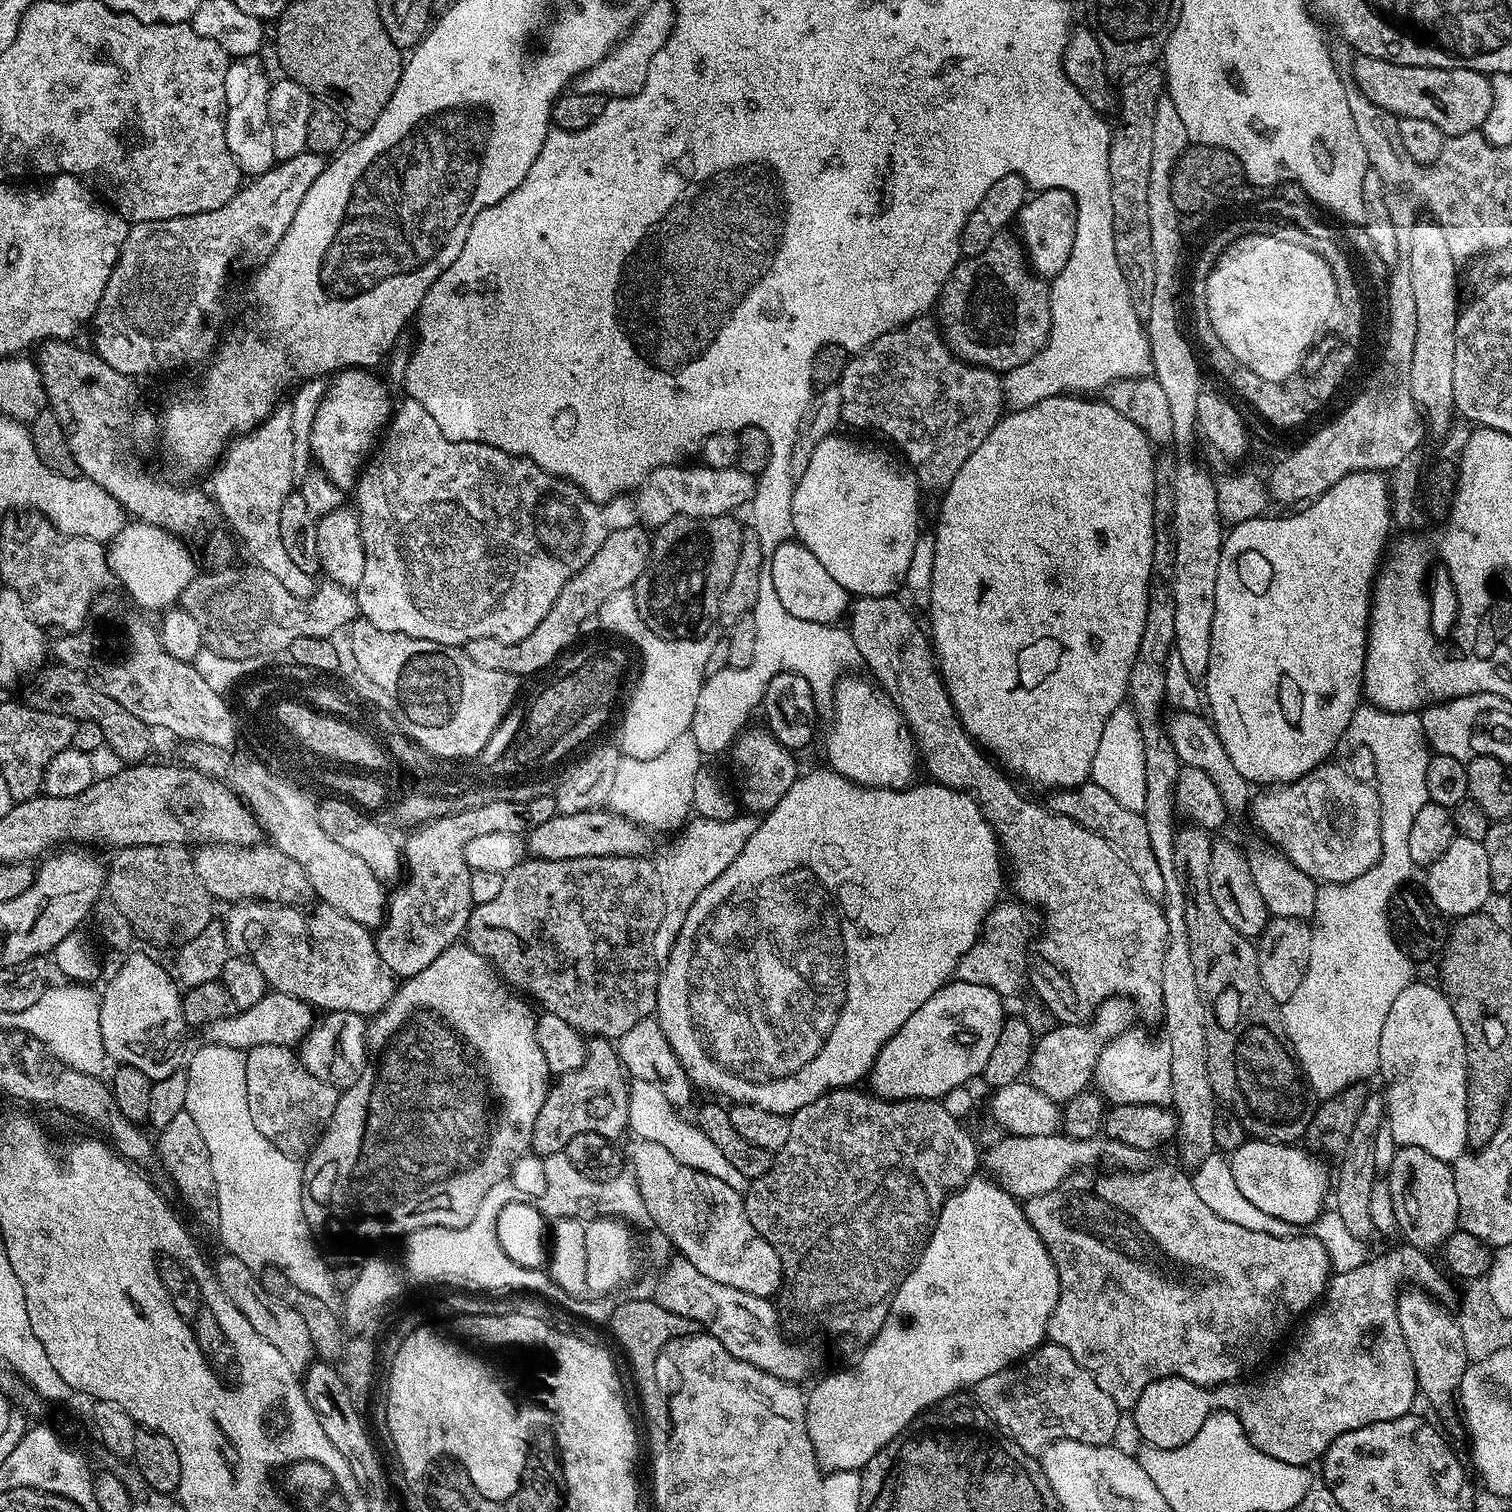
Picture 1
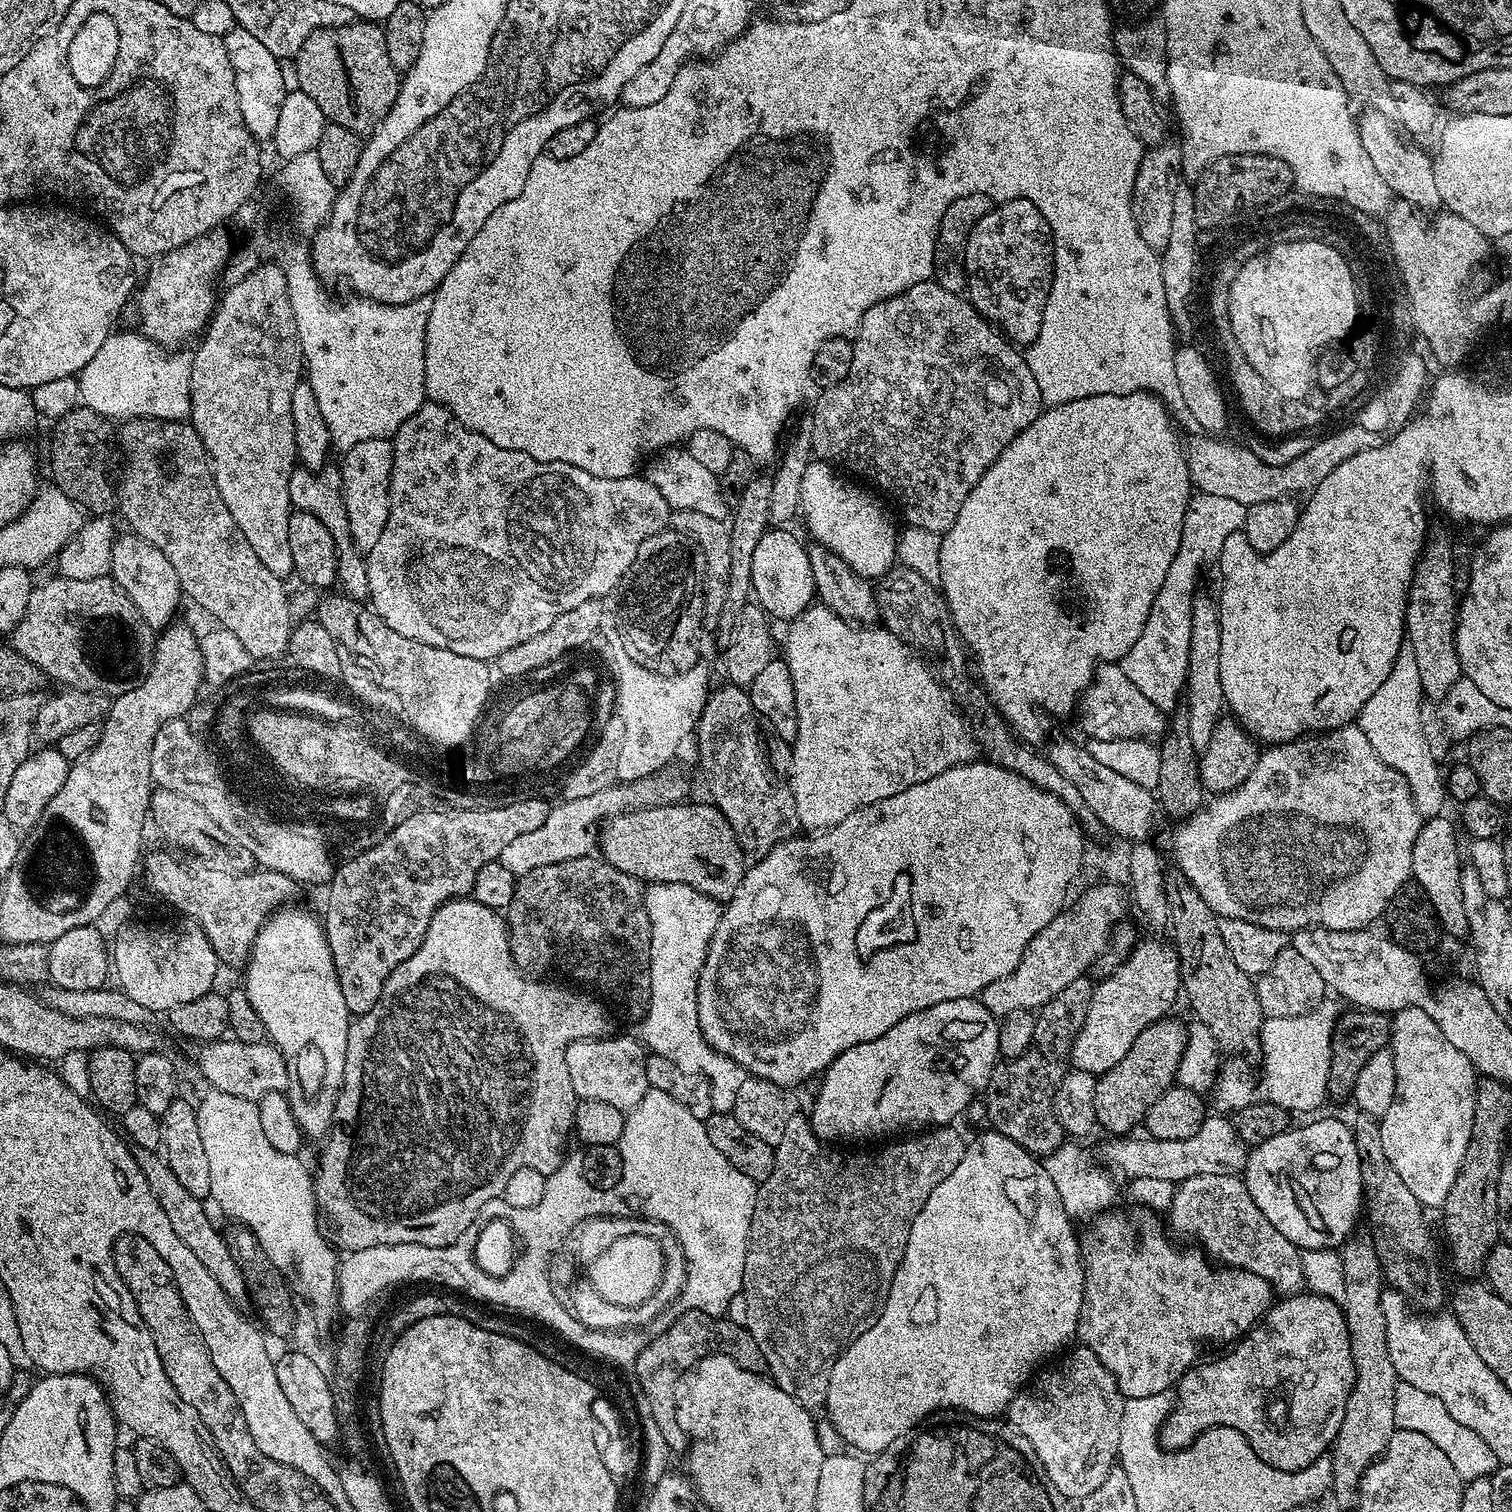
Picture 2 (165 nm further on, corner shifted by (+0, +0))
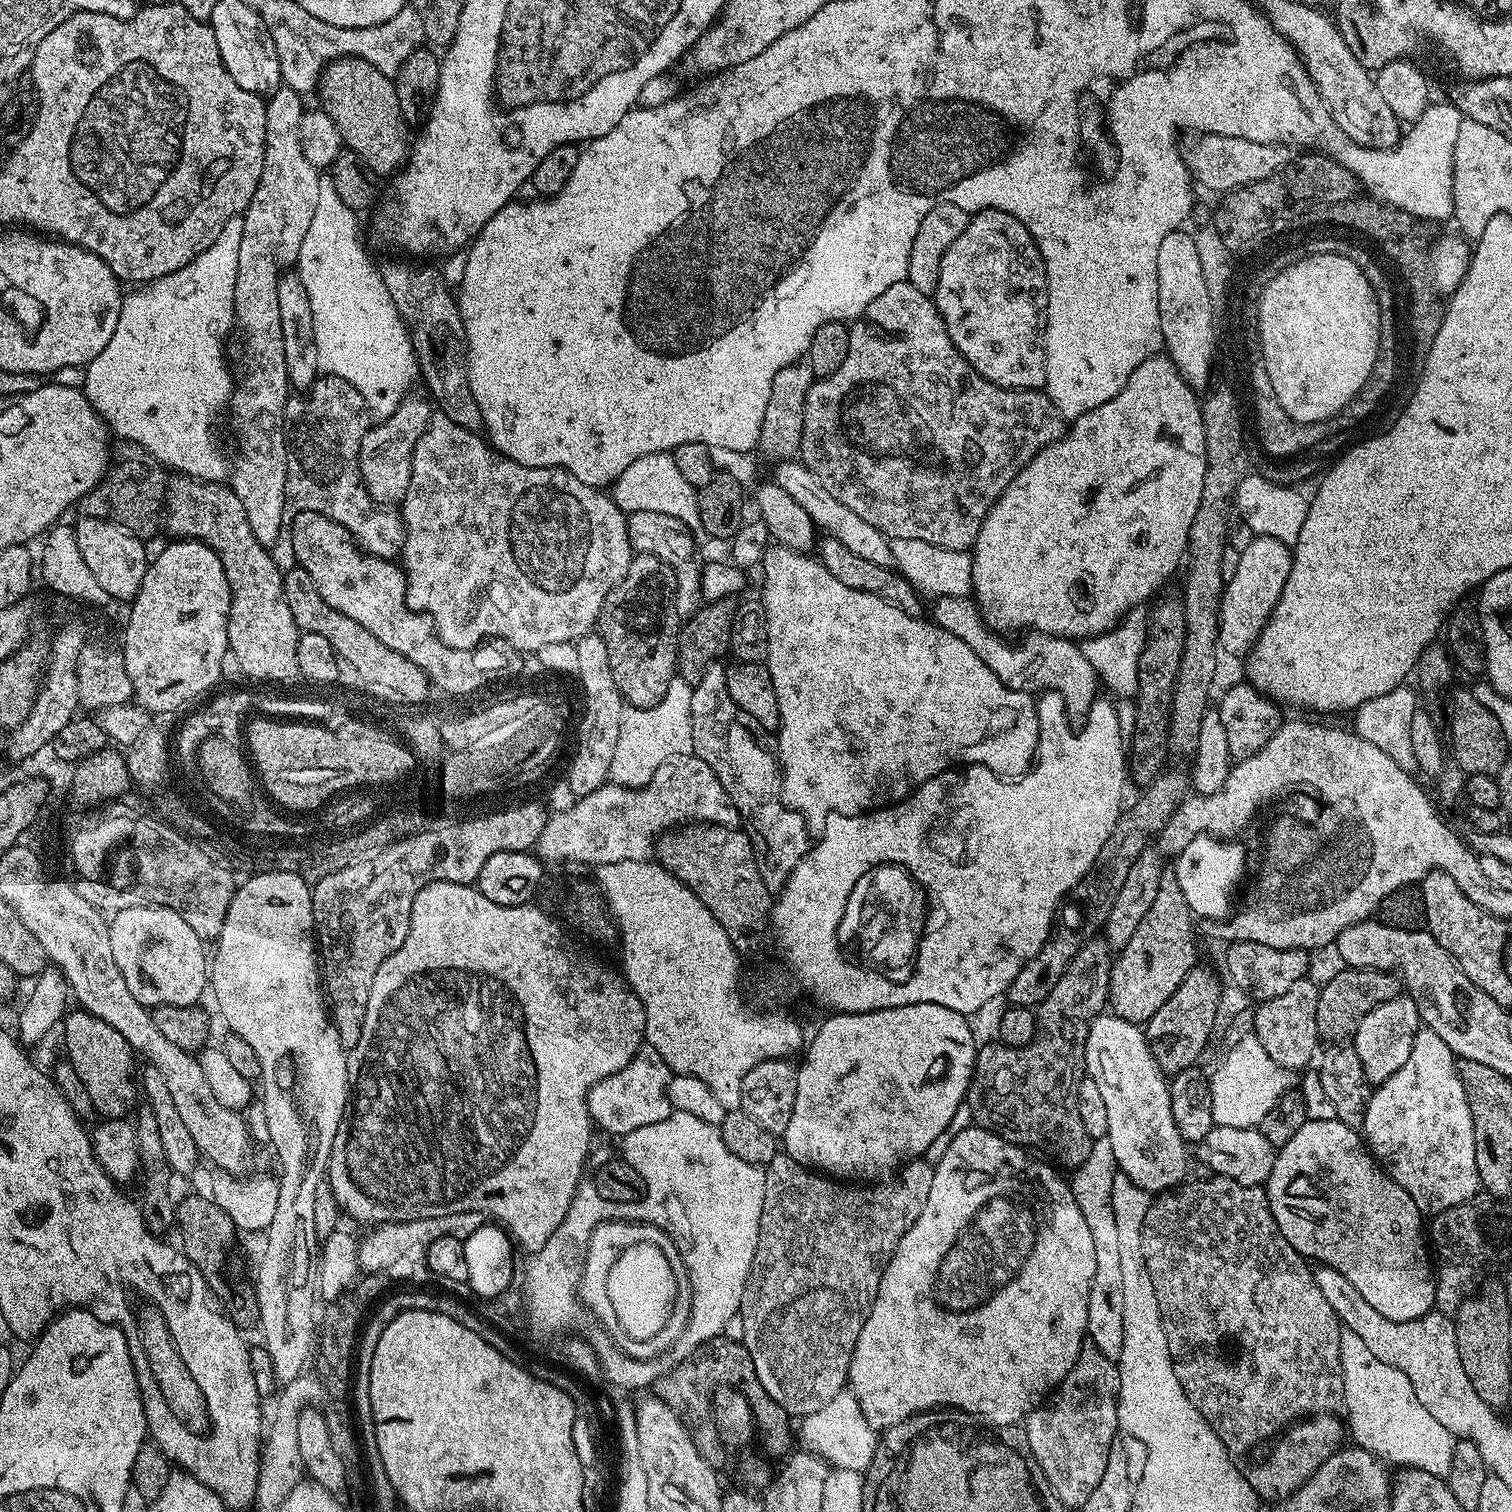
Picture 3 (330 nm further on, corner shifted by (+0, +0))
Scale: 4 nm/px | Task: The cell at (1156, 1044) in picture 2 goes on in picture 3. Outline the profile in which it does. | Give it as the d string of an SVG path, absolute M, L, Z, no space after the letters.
M1203 966L1192 968L1190 974L1182 978L1182 986L1178 986L1178 990L1174 990L1174 994L1162 1002L1158 1014L1151 1016L1144 1028L1144 1037L1148 1039L1165 1074L1175 1074L1193 1067L1203 1057L1204 1048L1221 1015L1219 1012L1220 980L1215 970Z

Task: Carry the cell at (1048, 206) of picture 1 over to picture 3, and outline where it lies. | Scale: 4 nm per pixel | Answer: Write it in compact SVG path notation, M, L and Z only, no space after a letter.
M984 208L969 219L966 230L962 230L962 234L954 238L950 250L942 254L934 303L954 346L978 375L1003 388L1044 388L1042 317L1048 305L1048 279L1030 230L1026 230L1011 212Z

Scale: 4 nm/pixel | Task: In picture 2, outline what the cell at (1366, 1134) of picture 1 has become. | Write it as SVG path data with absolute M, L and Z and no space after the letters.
M1349 1238L1344 1241L1342 1245L1342 1255L1344 1258L1344 1277L1346 1278L1346 1286L1344 1287L1344 1299L1342 1301L1342 1307L1344 1309L1344 1316L1348 1320L1348 1341L1352 1347L1352 1361L1356 1367L1356 1384L1352 1388L1350 1398L1346 1402L1344 1407L1344 1415L1342 1416L1342 1426L1338 1426L1338 1434L1336 1439L1332 1441L1330 1445L1330 1455L1332 1457L1332 1487L1331 1491L1336 1492L1336 1500L1340 1504L1352 1504L1355 1505L1358 1500L1358 1489L1360 1487L1360 1479L1362 1474L1368 1469L1369 1466L1374 1463L1378 1457L1386 1450L1386 1446L1390 1442L1392 1433L1396 1431L1396 1419L1394 1418L1394 1398L1396 1397L1396 1386L1398 1383L1398 1377L1394 1370L1394 1362L1390 1362L1390 1350L1386 1350L1386 1318L1382 1314L1382 1298L1380 1297L1384 1291L1386 1291L1386 1281L1384 1279L1384 1273L1380 1271L1380 1260L1376 1256L1376 1245L1371 1239L1368 1240L1356 1240L1357 1238Z

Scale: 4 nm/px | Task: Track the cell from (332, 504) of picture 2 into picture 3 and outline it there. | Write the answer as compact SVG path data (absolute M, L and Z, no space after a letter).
M321 375L315 380L312 387L303 397L305 400L296 400L289 398L286 402L286 410L284 411L284 422L286 425L286 435L288 437L288 461L286 462L286 490L285 497L290 501L291 507L296 512L317 512L326 518L330 518L334 522L338 522L342 526L346 526L346 530L353 536L356 543L359 544L363 552L369 552L371 556L377 556L383 560L395 561L400 554L400 547L404 544L404 518L403 515L395 507L377 504L373 500L372 495L366 490L364 479L360 473L360 447L362 446L362 438L368 433L370 427L370 413L366 402L362 398L362 394L358 394L358 390L354 390L354 386L350 386L350 382L346 382L337 376Z

